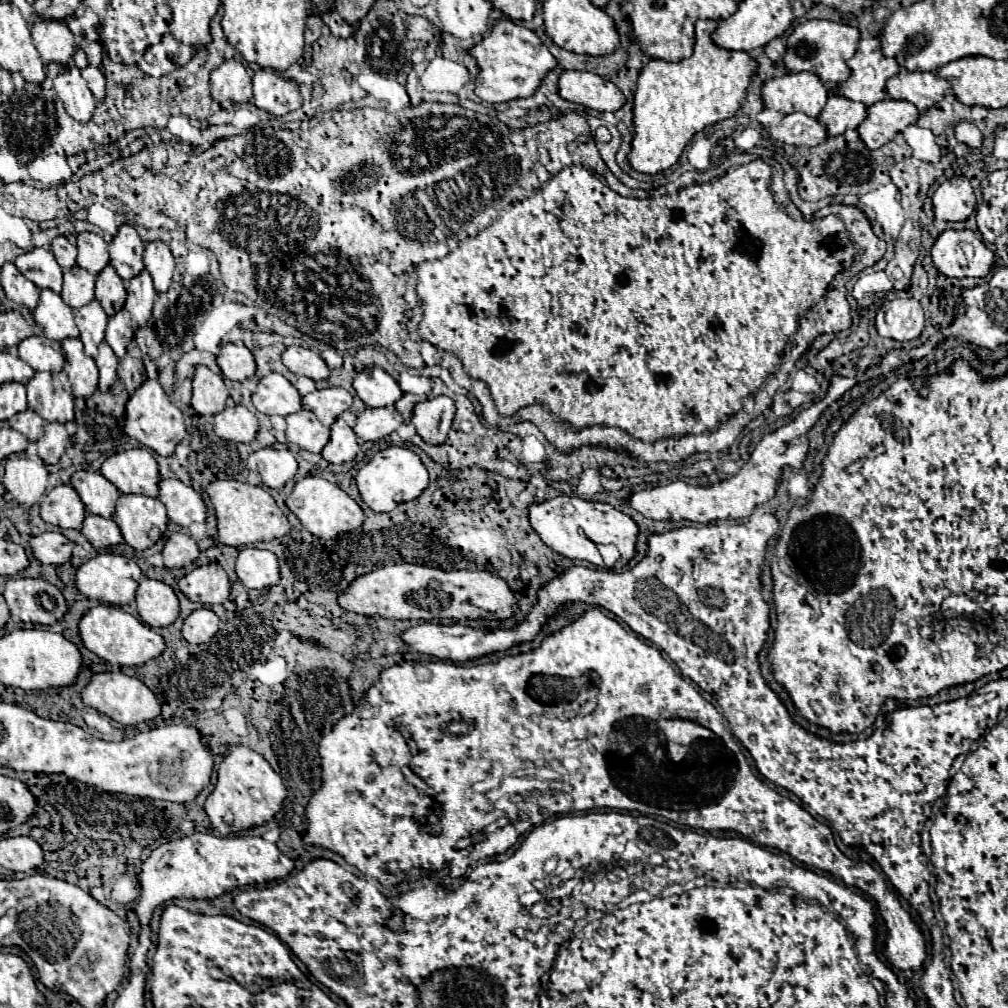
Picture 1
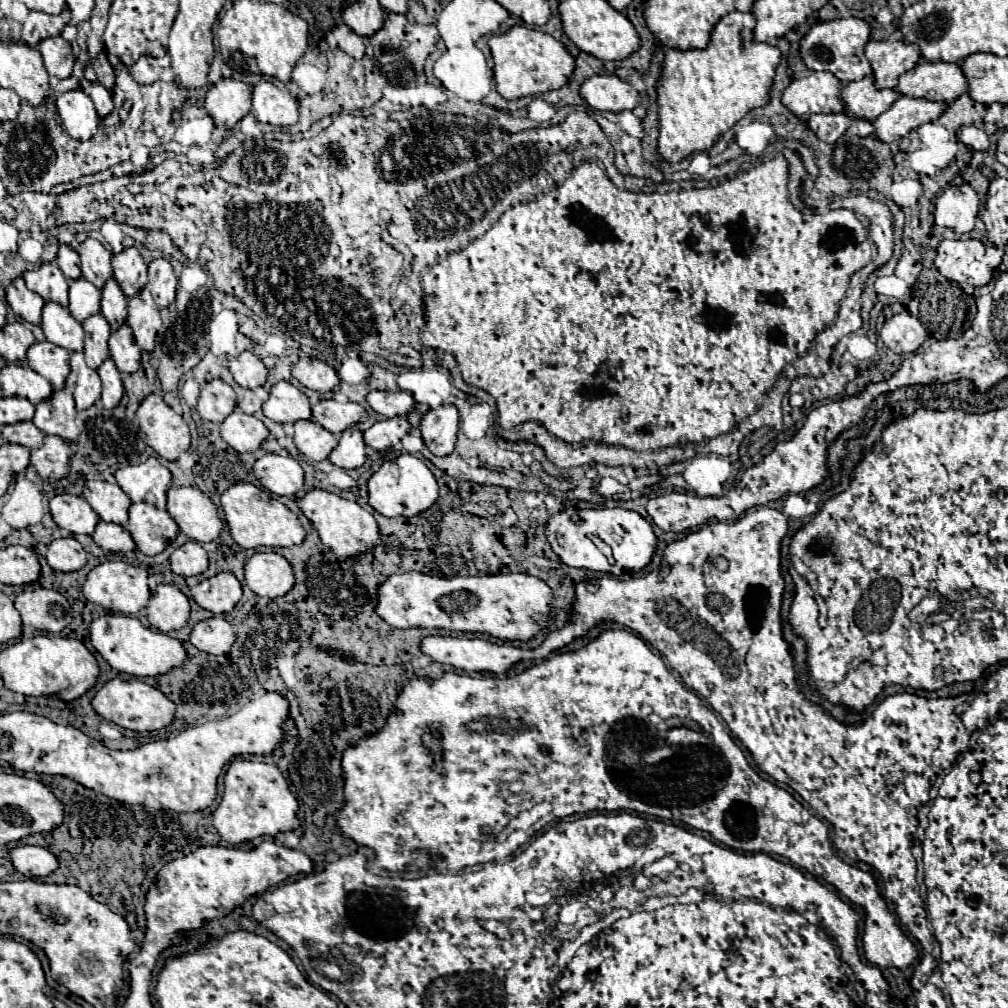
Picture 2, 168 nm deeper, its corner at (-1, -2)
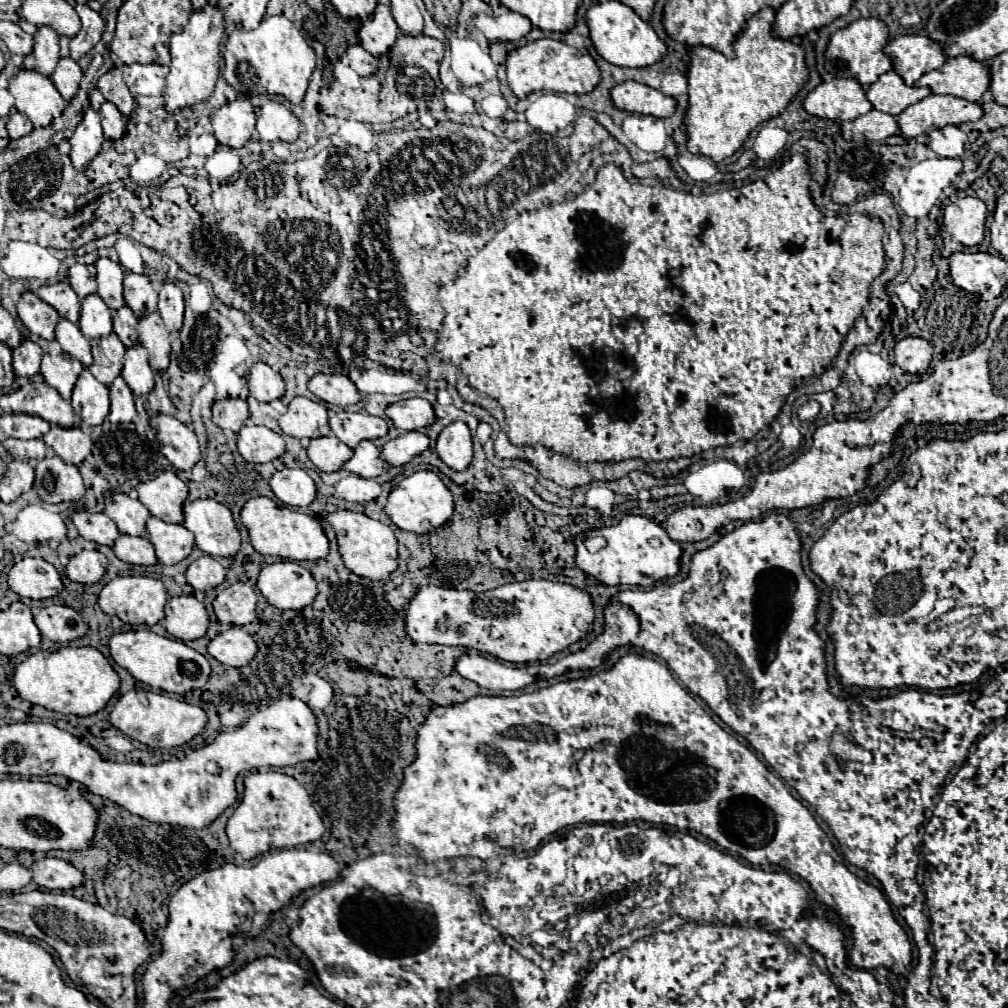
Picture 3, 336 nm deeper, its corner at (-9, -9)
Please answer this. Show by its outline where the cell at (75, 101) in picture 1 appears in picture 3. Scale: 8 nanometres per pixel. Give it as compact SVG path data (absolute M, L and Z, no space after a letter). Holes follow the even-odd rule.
M90 106L84 112L82 122L76 126L76 130L70 138L72 164L78 170L84 170L86 164L100 152L102 142L104 142L104 134L102 134L102 126L100 126L100 114L98 114L98 110L94 110Z

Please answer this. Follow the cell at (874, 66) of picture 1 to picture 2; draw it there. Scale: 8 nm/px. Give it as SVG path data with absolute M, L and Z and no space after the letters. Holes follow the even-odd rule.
M870 41L866 45L866 57L872 63L876 87L894 89L898 75L906 73L920 61L916 43L900 41Z

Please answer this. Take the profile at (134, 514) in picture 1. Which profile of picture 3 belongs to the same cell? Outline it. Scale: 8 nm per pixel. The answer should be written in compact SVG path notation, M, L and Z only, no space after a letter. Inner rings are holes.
M150 516L146 530L148 542L154 546L160 564L178 564L194 548L194 534L182 524L168 524Z

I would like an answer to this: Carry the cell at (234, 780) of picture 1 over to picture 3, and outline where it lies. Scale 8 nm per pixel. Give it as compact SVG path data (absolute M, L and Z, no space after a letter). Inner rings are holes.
M268 770L252 772L244 778L244 796L226 822L226 834L230 846L244 860L252 860L270 848L294 848L298 844L314 842L324 834L324 826L308 792L292 776Z

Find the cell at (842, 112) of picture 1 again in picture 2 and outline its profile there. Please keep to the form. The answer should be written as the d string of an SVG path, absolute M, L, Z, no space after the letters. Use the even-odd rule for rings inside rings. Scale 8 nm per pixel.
M866 75L860 81L852 81L842 91L846 113L864 117L868 121L874 121L880 113L888 111L898 97L900 95L894 89L878 89L874 83L874 75Z

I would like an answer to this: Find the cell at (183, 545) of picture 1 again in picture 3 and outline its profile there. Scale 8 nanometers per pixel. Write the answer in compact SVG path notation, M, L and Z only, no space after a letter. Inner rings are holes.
M202 556L198 560L194 560L188 570L186 570L186 580L194 590L212 590L214 586L224 582L224 566L212 558L212 556Z

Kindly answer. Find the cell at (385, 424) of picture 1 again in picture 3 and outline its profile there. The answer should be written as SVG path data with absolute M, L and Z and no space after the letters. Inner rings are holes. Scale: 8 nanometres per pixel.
M412 430L412 432L402 432L398 438L388 440L382 450L380 458L392 466L402 466L410 462L416 454L424 452L430 446L430 440L424 430Z

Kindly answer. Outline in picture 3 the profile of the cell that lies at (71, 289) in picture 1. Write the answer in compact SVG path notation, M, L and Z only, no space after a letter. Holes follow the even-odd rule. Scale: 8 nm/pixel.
M88 294L82 300L78 326L88 338L100 338L112 332L112 312L98 294Z

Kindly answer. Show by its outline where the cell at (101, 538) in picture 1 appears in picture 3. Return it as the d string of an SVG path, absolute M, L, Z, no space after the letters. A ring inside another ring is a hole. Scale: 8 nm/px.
M120 534L112 546L114 554L134 566L148 566L148 564L156 564L158 558L154 554L154 546L150 546L150 542L146 538L134 538L128 534Z

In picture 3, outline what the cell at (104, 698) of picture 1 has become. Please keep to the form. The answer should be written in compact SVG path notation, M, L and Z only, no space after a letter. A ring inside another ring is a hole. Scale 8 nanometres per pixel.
M140 688L140 690L130 690L116 700L110 712L110 724L120 732L124 732L128 738L138 740L150 748L172 748L186 744L204 730L206 712L188 702Z

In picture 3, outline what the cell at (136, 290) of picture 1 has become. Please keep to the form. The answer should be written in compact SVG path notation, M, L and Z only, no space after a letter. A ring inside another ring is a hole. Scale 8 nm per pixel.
M152 312L138 320L138 340L150 354L150 366L154 370L166 370L170 356L170 340L158 312Z

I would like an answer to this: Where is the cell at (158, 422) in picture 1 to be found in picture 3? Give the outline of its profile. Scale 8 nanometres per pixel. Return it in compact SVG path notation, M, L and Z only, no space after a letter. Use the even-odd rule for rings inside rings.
M156 414L152 420L156 424L158 452L166 456L174 468L190 470L202 456L196 434L178 418L168 414Z

